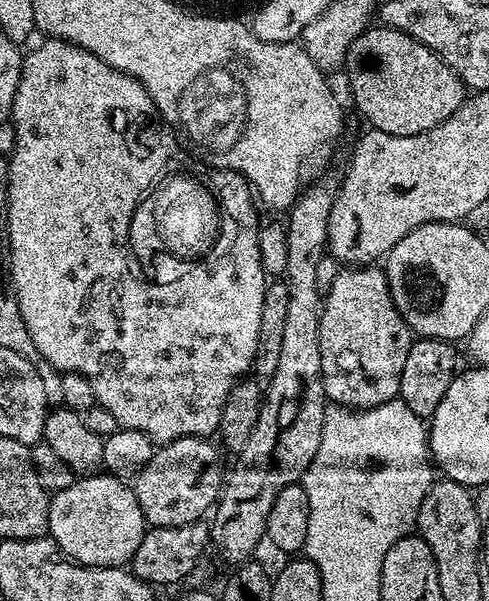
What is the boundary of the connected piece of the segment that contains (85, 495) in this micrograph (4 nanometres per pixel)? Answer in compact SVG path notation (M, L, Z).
M98 474L74 479L67 490L52 493L49 501L48 535L70 560L79 564L124 565L132 561L146 531L145 515L139 510L132 487L116 476Z

